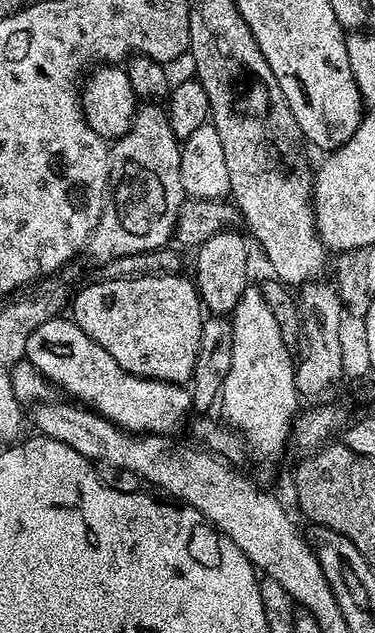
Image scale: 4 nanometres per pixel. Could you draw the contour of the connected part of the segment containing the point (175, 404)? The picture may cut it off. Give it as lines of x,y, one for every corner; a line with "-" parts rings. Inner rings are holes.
64,316
35,327
27,338
25,357
50,384
70,393
74,402
88,407
130,434
177,435
194,412
193,394
176,381
156,381
129,373
95,339
91,339
71,319

